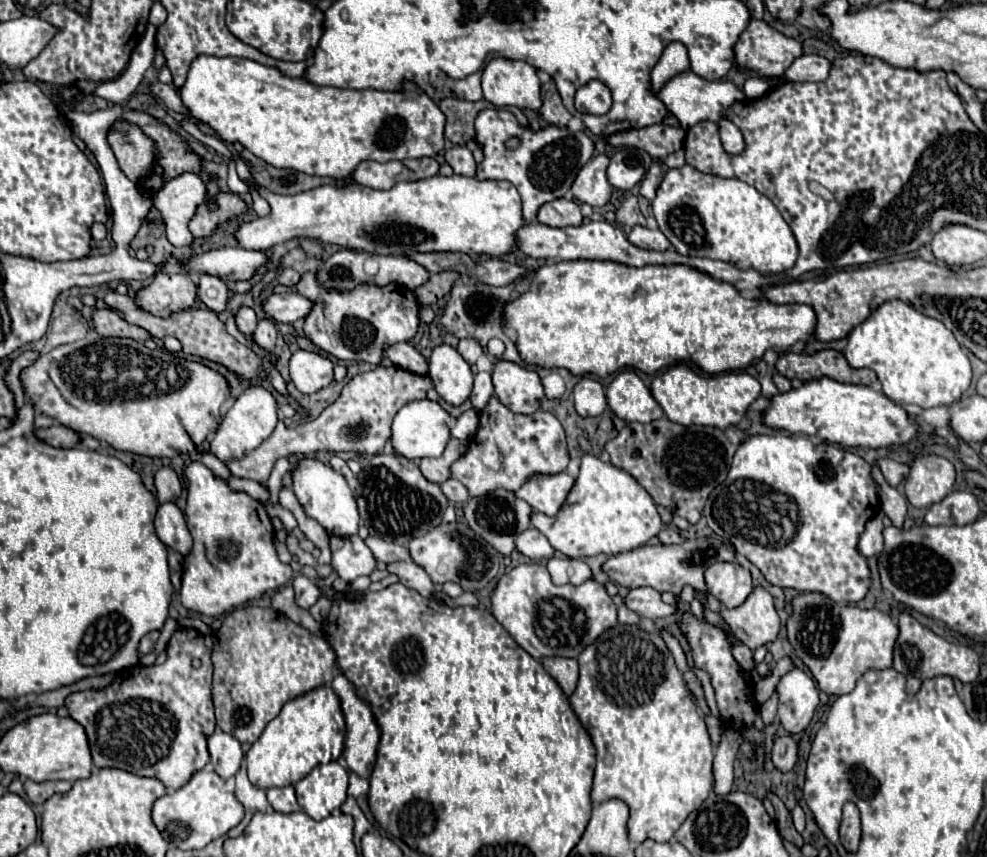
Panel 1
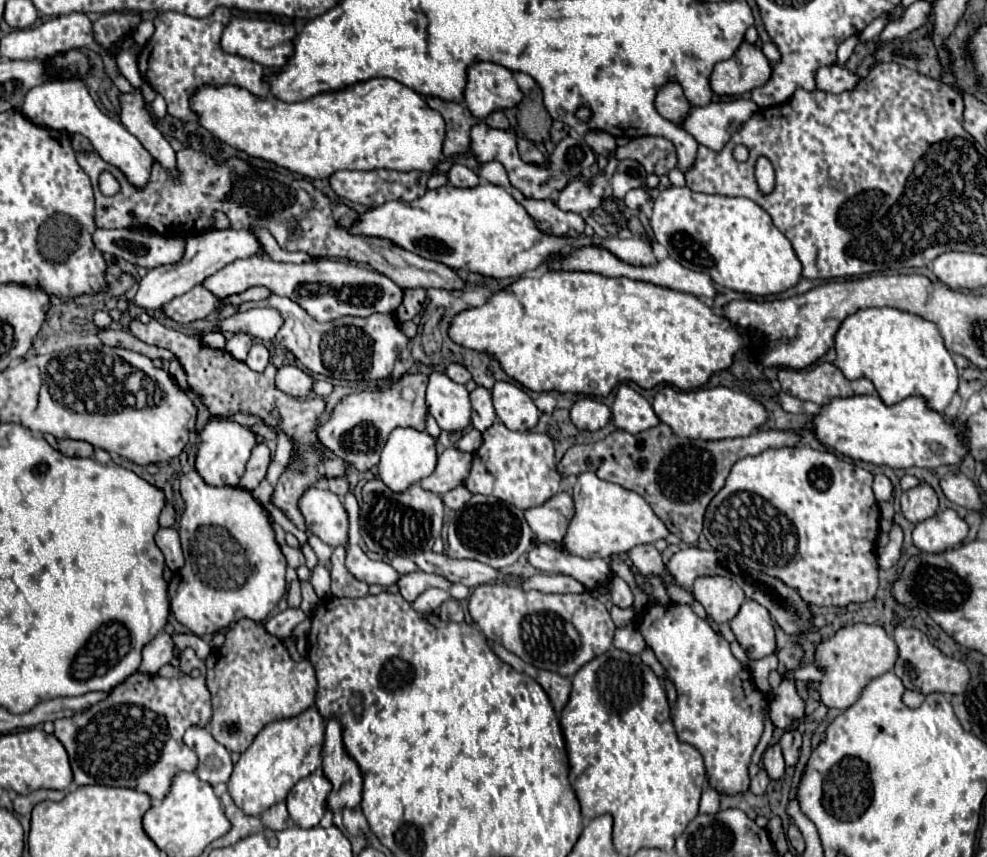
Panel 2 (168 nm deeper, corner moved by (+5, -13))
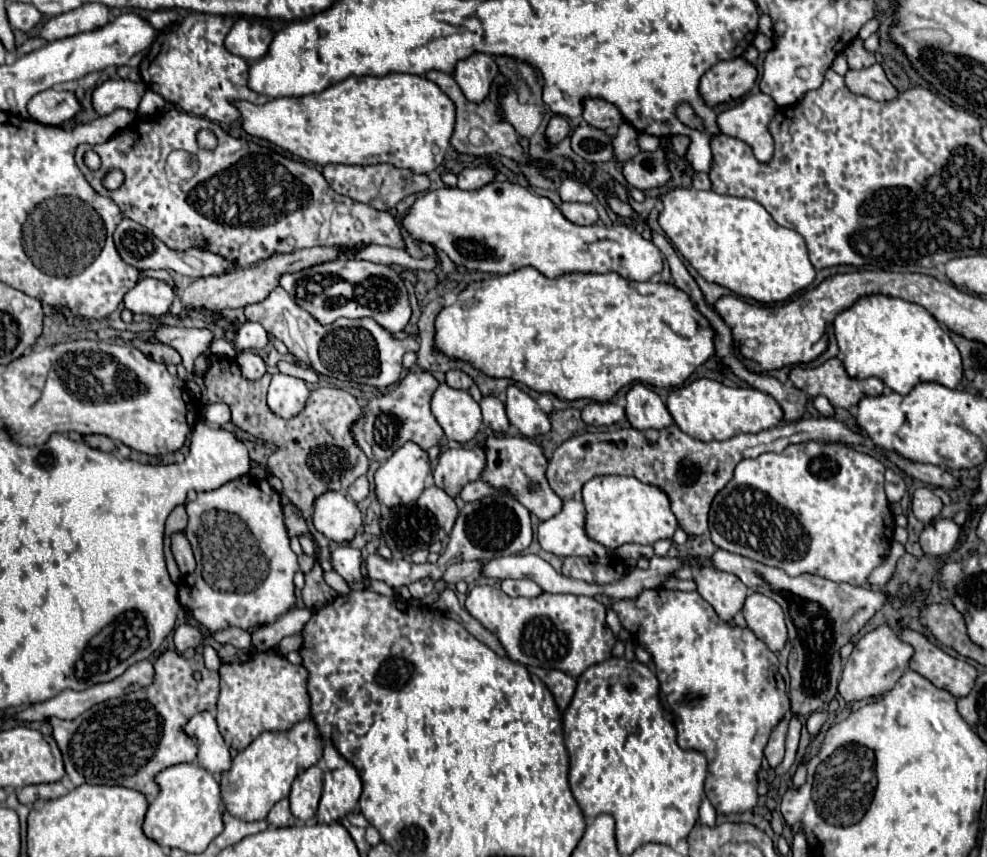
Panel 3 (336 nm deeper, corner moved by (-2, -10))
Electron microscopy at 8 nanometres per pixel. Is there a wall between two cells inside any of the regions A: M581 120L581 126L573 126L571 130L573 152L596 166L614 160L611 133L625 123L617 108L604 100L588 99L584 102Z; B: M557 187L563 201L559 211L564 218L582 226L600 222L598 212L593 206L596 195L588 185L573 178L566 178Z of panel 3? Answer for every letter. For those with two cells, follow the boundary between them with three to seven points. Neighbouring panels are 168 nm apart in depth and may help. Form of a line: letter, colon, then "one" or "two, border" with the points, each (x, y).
A: two, border (582, 123), (597, 128), (611, 132)
B: two, border (563, 203), (577, 201), (583, 203), (590, 202), (592, 204)

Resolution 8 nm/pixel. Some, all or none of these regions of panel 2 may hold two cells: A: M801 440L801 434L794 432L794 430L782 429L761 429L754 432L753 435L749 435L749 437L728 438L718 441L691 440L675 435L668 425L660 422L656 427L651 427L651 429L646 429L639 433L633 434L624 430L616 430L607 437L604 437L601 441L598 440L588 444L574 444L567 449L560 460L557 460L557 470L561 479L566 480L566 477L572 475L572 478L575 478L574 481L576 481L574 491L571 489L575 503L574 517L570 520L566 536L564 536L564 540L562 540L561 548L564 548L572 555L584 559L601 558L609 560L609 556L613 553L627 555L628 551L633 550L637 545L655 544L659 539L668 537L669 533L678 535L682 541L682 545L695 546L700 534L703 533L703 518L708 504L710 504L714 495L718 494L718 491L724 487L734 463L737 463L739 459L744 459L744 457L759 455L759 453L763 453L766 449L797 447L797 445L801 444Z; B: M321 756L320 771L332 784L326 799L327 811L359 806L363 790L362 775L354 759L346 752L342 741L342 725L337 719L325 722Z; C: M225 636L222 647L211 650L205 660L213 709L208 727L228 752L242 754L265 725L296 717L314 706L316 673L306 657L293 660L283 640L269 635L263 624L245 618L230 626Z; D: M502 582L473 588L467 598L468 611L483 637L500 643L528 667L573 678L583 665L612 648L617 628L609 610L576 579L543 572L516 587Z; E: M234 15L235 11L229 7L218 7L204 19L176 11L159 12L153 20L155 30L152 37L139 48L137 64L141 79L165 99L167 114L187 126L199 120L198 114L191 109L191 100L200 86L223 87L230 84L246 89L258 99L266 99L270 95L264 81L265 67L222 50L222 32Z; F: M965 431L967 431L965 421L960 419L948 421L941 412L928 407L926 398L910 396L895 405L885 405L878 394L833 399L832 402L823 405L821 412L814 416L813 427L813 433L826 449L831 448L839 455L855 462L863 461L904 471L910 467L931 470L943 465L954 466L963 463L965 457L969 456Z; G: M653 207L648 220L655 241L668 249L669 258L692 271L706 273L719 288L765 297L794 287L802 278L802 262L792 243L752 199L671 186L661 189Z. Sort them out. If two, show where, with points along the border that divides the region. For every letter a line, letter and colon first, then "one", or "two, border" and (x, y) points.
A: two, border (574, 477), (585, 470), (593, 470), (605, 480), (634, 490), (651, 507), (669, 532)
B: one
C: one
D: two, border (519, 584), (525, 591), (537, 589), (546, 593), (579, 593), (584, 590)
E: one
F: one
G: one

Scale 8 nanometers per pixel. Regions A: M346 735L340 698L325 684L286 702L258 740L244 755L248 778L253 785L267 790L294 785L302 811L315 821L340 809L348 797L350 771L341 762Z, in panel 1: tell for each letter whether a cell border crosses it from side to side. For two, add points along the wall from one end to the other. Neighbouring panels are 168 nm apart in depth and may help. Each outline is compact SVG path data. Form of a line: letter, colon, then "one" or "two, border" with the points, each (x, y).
A: two, border (340, 761), (331, 760), (316, 765), (294, 785)

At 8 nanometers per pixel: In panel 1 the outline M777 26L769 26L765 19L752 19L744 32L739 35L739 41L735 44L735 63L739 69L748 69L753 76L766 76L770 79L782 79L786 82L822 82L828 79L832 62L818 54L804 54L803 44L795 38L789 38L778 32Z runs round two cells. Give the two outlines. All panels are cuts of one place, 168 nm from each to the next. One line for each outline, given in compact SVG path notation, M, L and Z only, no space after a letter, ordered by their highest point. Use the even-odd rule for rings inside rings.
M752 19L735 44L735 63L739 69L748 69L753 76L766 76L770 79L782 77L796 58L804 56L803 44L778 32L777 26L769 26L765 19Z
M818 54L796 58L782 75L786 82L822 82L828 79L832 62Z

